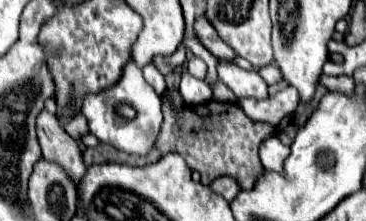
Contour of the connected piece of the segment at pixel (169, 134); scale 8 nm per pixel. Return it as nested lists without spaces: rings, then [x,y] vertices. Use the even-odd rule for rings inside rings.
[[[167,93],[161,95],[161,101],[163,101],[165,121],[163,121],[155,149],[145,157],[133,157],[125,153],[127,165],[143,167],[143,165],[159,161],[167,153],[179,153],[187,161],[191,171],[201,173],[203,185],[209,185],[213,179],[227,175],[227,177],[233,177],[241,185],[241,189],[253,187],[259,171],[263,169],[257,149],[265,137],[275,133],[271,125],[251,121],[237,103],[223,105],[217,101],[207,101],[201,105],[185,105],[183,109],[177,111]],[[223,113],[225,113],[225,119],[223,119]]]

